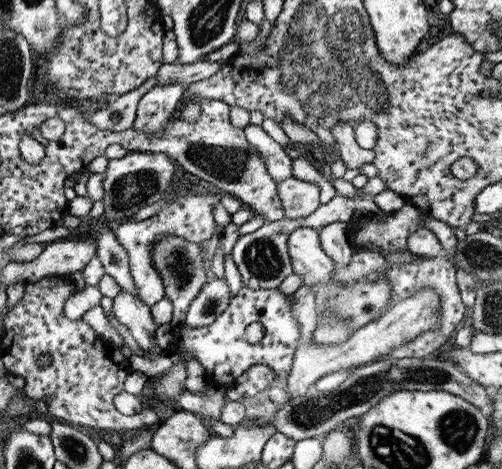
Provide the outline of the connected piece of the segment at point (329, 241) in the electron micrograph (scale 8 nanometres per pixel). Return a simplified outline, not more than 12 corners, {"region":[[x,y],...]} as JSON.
{"region":[[335,221],[317,230],[320,246],[345,267],[354,252],[348,223]]}

